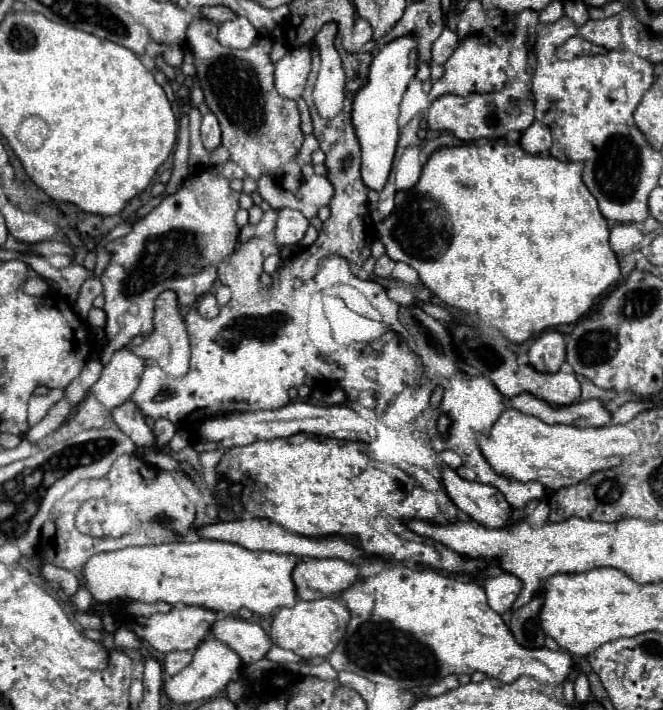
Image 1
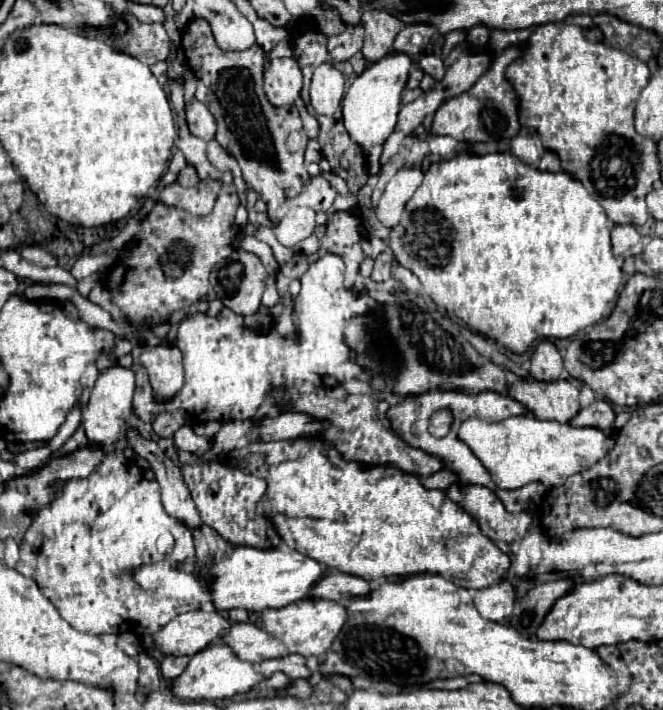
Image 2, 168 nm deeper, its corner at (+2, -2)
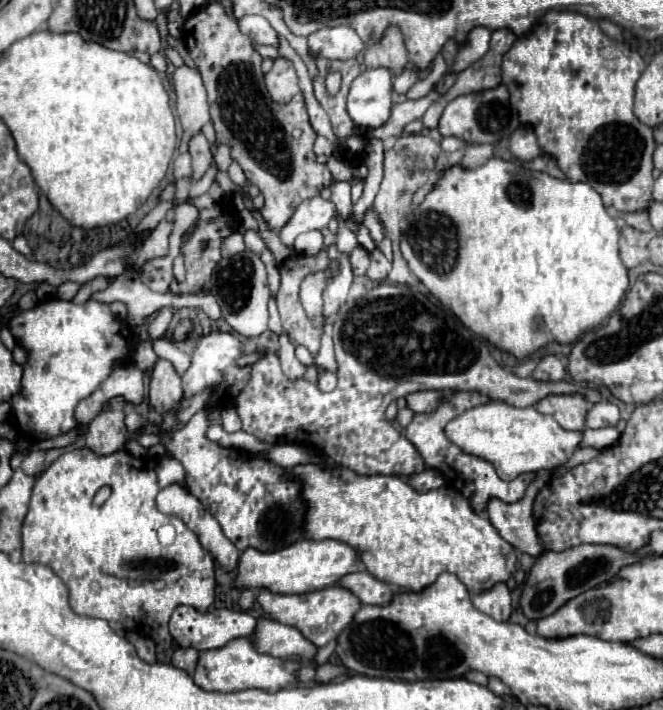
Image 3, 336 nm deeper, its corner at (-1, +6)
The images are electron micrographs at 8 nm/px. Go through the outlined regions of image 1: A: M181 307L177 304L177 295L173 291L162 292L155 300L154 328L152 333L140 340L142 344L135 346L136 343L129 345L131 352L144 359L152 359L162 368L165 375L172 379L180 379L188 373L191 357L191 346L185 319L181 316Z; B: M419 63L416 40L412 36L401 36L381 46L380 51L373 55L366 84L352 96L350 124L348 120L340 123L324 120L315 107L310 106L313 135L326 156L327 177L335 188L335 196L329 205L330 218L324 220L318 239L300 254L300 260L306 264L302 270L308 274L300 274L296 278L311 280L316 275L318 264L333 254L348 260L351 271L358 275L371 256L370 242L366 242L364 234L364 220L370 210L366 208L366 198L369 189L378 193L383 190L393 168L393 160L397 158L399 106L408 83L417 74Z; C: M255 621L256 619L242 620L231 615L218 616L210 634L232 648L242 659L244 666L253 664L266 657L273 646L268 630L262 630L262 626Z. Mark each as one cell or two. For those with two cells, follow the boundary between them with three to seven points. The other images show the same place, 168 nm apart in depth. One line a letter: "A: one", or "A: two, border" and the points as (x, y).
A: one
B: two, border (351, 122), (355, 137), (360, 146), (360, 177), (369, 188)
C: one

